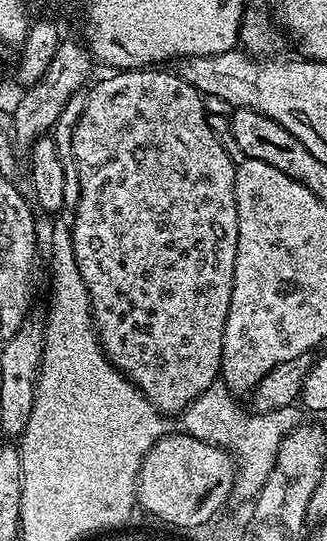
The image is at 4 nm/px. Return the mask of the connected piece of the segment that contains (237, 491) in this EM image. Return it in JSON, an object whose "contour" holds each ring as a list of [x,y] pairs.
{"contour":[[[217,380],[197,400],[193,400],[184,408],[181,421],[182,429],[197,440],[208,442],[226,450],[235,459],[234,497],[254,499],[261,492],[269,472],[273,472],[275,457],[283,436],[293,429],[291,422],[291,406],[280,410],[263,413],[248,412],[245,414],[238,406],[236,395],[232,394],[223,381]]]}

